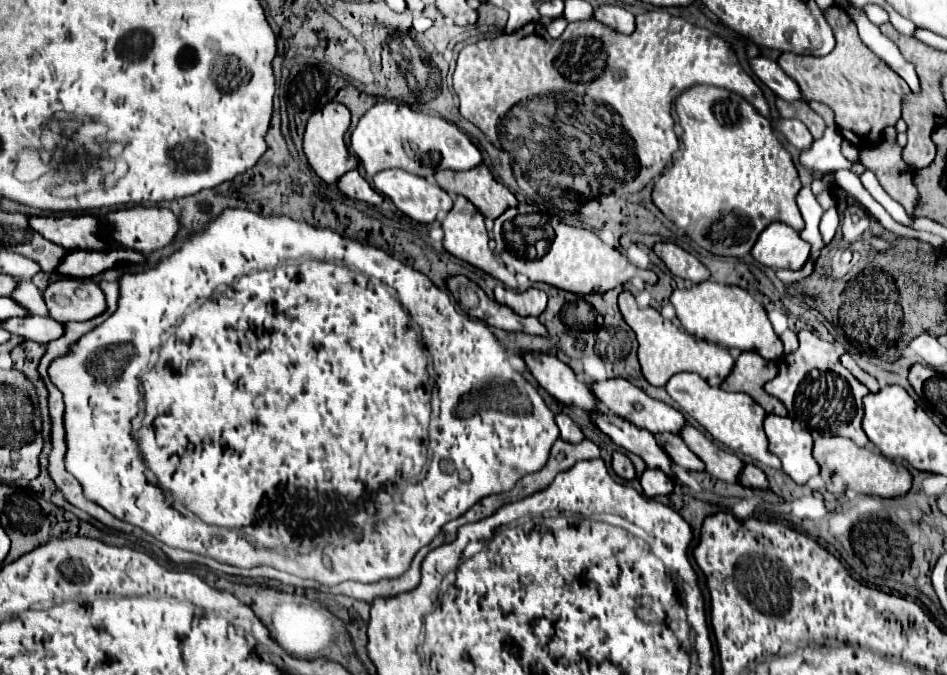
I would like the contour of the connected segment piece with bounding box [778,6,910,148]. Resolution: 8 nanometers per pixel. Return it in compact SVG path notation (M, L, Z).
M832 6L826 20L836 36L836 48L828 56L814 58L782 54L778 64L792 80L798 82L806 102L818 100L834 110L842 138L852 142L856 148L870 148L882 140L882 128L894 126L900 118L902 98L910 92L910 88L860 40L854 20L842 8Z

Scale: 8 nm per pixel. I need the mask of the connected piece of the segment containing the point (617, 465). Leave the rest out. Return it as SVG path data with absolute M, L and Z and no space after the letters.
M614 452L614 454L612 454L612 468L614 468L614 472L616 472L620 478L624 478L624 480L632 480L632 478L636 476L630 458L628 458L626 454L622 454L622 452Z

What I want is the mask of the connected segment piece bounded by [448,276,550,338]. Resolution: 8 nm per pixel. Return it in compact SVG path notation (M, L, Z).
M454 276L454 278L448 278L448 288L452 292L456 292L462 284L470 286L476 296L478 296L478 306L476 306L476 318L486 322L488 326L494 326L494 328L500 328L500 330L508 330L508 332L524 332L524 334L532 334L532 336L544 336L548 338L548 330L544 324L540 324L538 318L534 316L518 316L514 314L510 308L490 300L484 290L480 286L476 286L474 282L470 282L468 278L464 276Z

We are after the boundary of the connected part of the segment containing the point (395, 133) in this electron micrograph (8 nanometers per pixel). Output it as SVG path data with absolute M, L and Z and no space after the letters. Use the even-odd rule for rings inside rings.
M378 102L374 104L358 122L352 132L352 150L362 160L366 174L374 176L380 170L402 168L416 176L432 178L430 174L440 168L450 170L472 170L482 162L480 150L472 144L472 140L452 122L442 116L428 116L414 112L410 106L402 102ZM436 152L436 162L432 162L432 154Z

